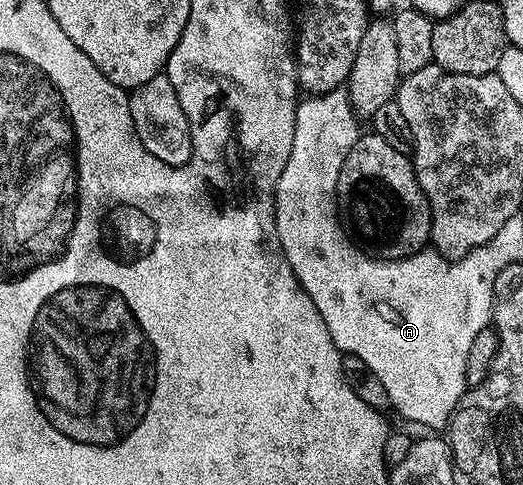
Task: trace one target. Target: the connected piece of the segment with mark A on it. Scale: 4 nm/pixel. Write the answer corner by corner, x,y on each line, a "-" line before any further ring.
345,89
329,90
326,94
306,96
299,101
296,112
296,128
292,136
292,152
288,156
288,164
284,164
284,172
280,172
280,180
276,184
276,192
274,193
274,219
278,225
278,239
292,272
300,280
304,292
308,292
308,296
312,296
312,304
316,304
316,312
320,312
320,316
324,316
324,324
328,324
328,336
332,336
336,348
341,350
343,355
361,360
374,373
376,380
380,380
380,384
384,384
384,392
388,392
388,400
393,413
398,413
400,417
407,418
408,421
415,422
418,426
431,426
434,429
431,431
438,432
441,431
438,430
441,426
443,429
449,423
459,402
462,401
462,395
468,389
466,384
468,352
472,348
472,340
476,340
479,332
491,325
494,312
494,286
470,286
470,282
450,282
450,274
446,272
447,259
439,257
434,252
413,254
407,258
380,259
371,256
365,249
356,245
355,239
348,233
340,213
338,181
340,180
340,172
344,168
344,160
348,160
348,152
352,152
352,148
360,136
358,123
360,123
360,118
355,113
354,106

